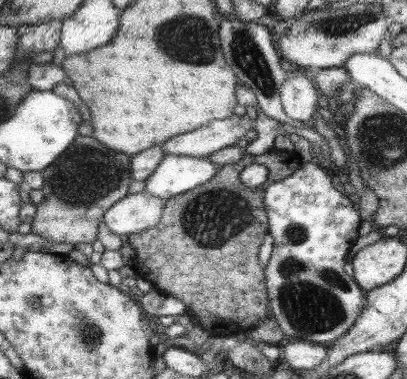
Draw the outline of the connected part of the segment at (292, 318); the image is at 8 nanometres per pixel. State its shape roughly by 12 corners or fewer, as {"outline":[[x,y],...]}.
{"outline":[[305,163],[264,192],[273,323],[330,345],[366,308],[359,211]]}

